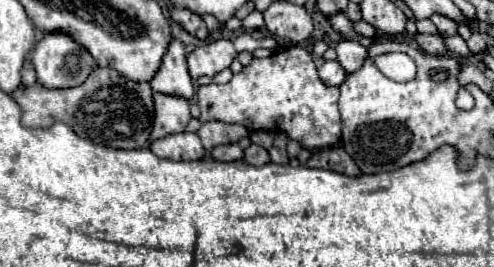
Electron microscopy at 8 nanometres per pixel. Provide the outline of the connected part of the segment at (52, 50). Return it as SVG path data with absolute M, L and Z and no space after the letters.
M60 32L44 34L44 38L34 48L32 64L36 70L38 84L44 88L52 88L52 90L64 90L64 88L80 86L96 66L94 58L82 46L78 46L70 36L60 34Z

